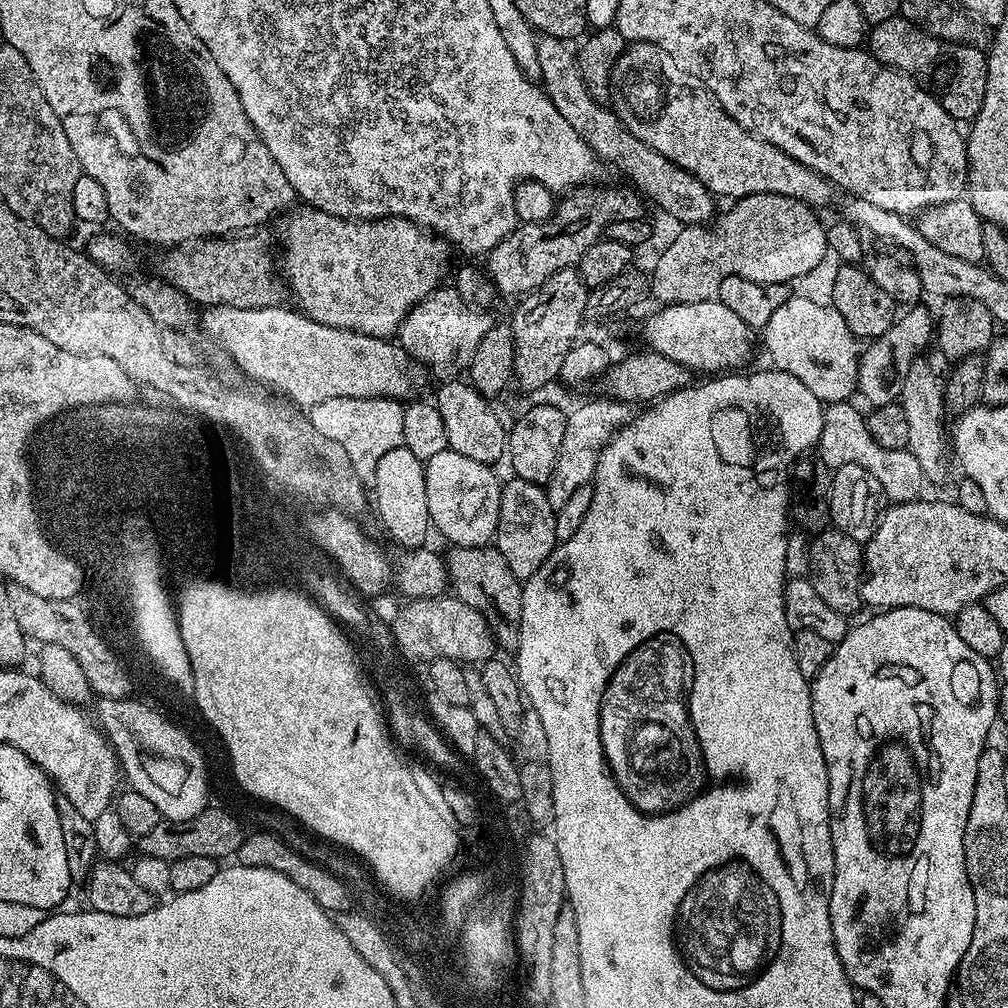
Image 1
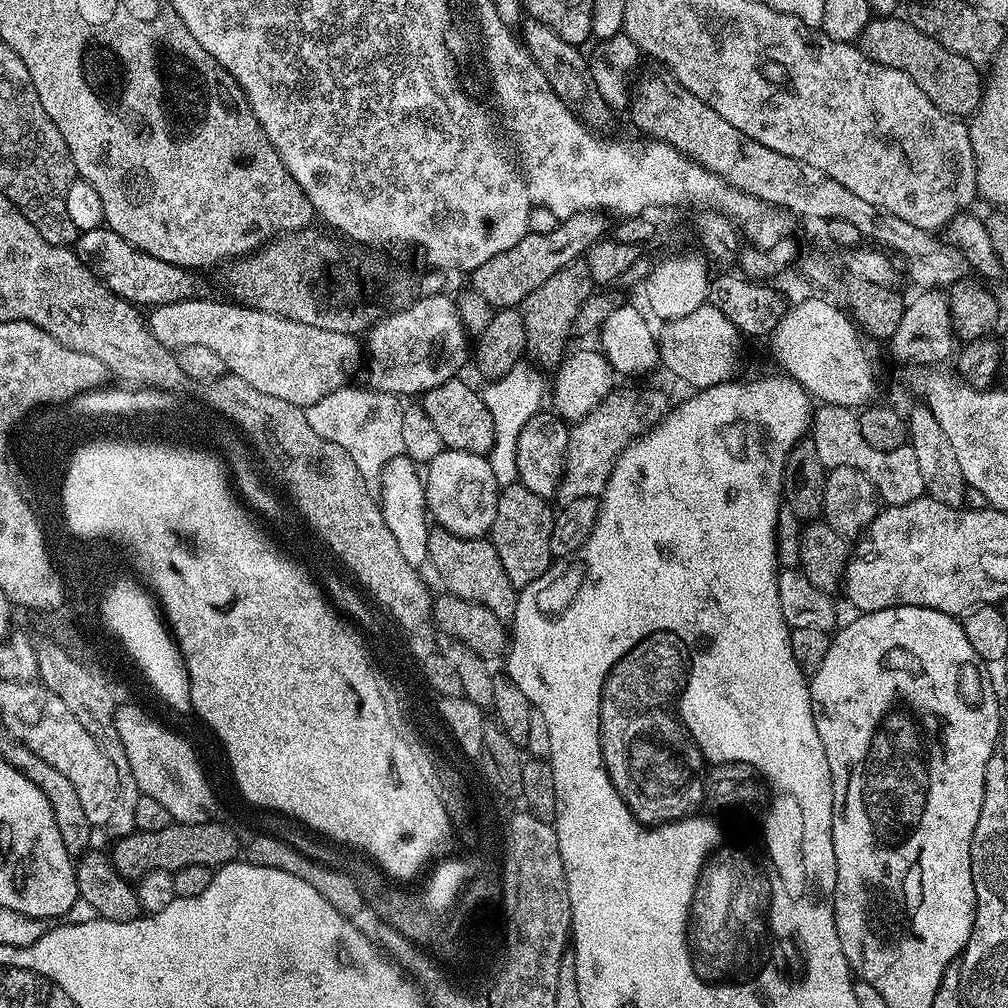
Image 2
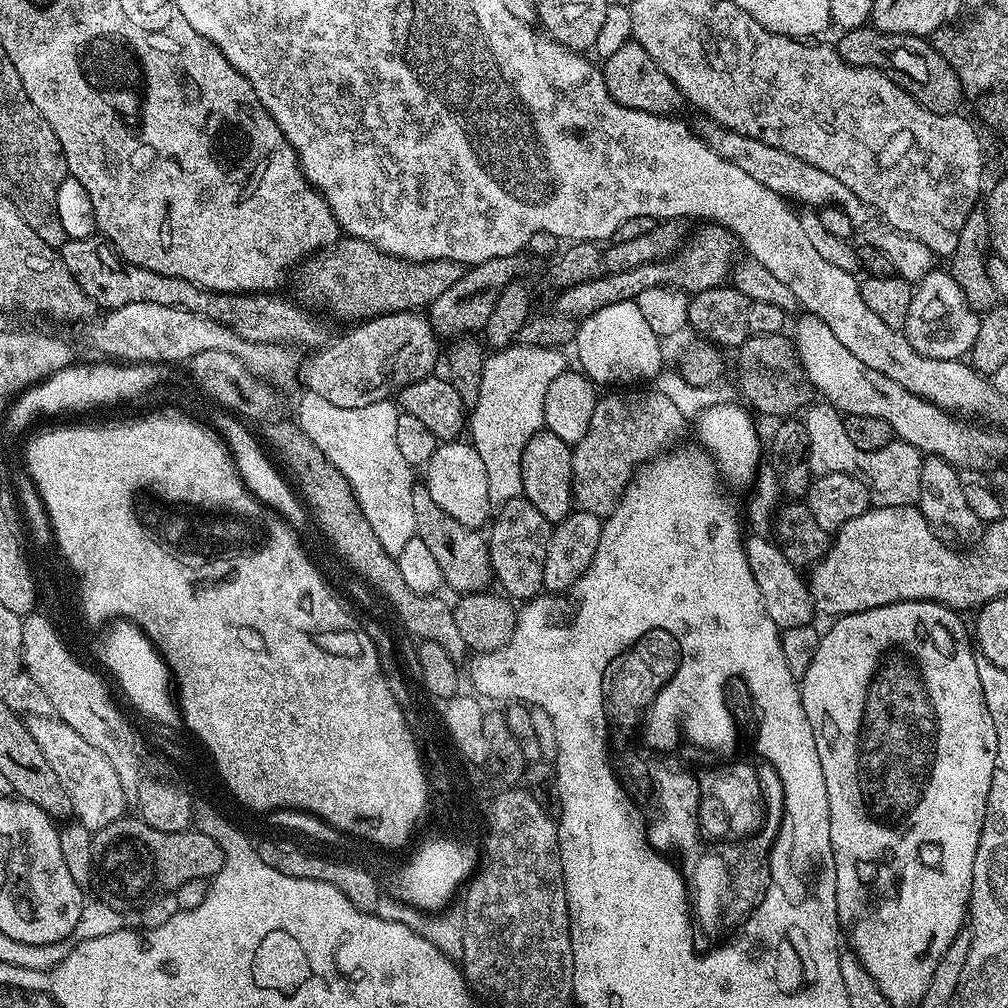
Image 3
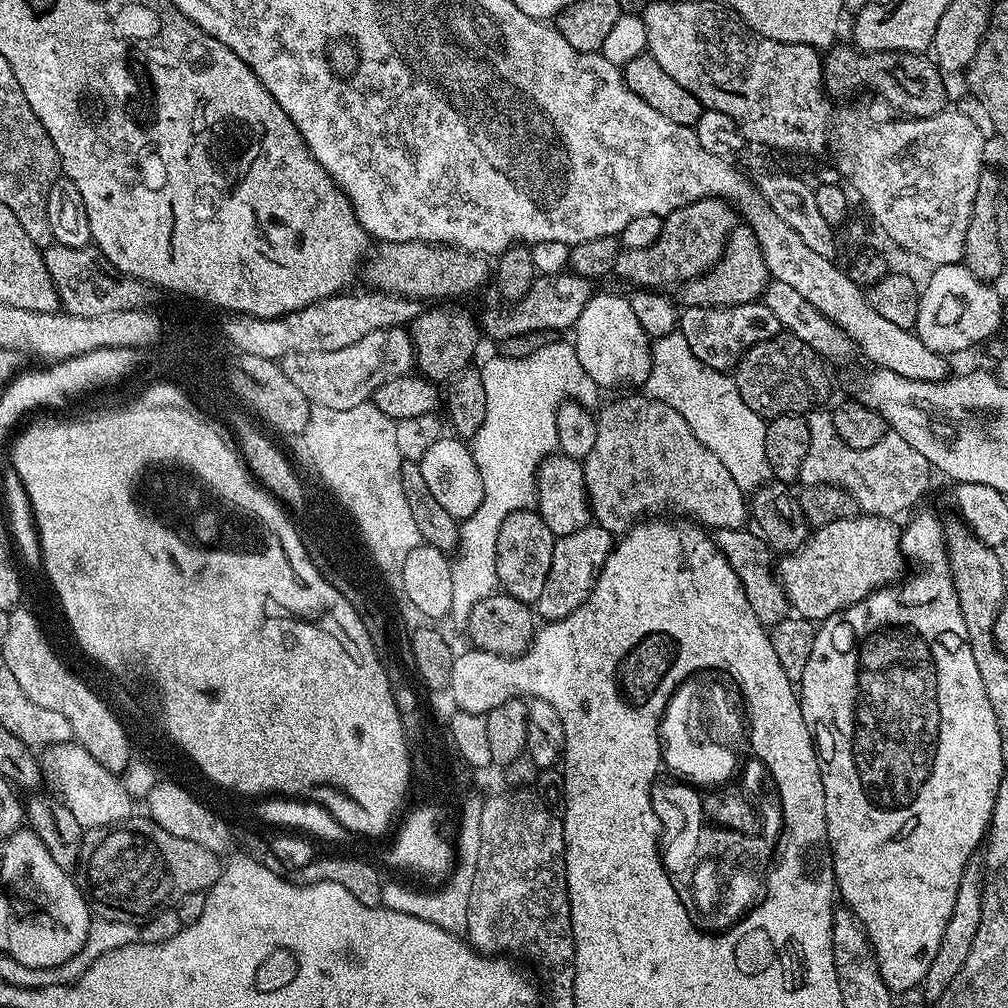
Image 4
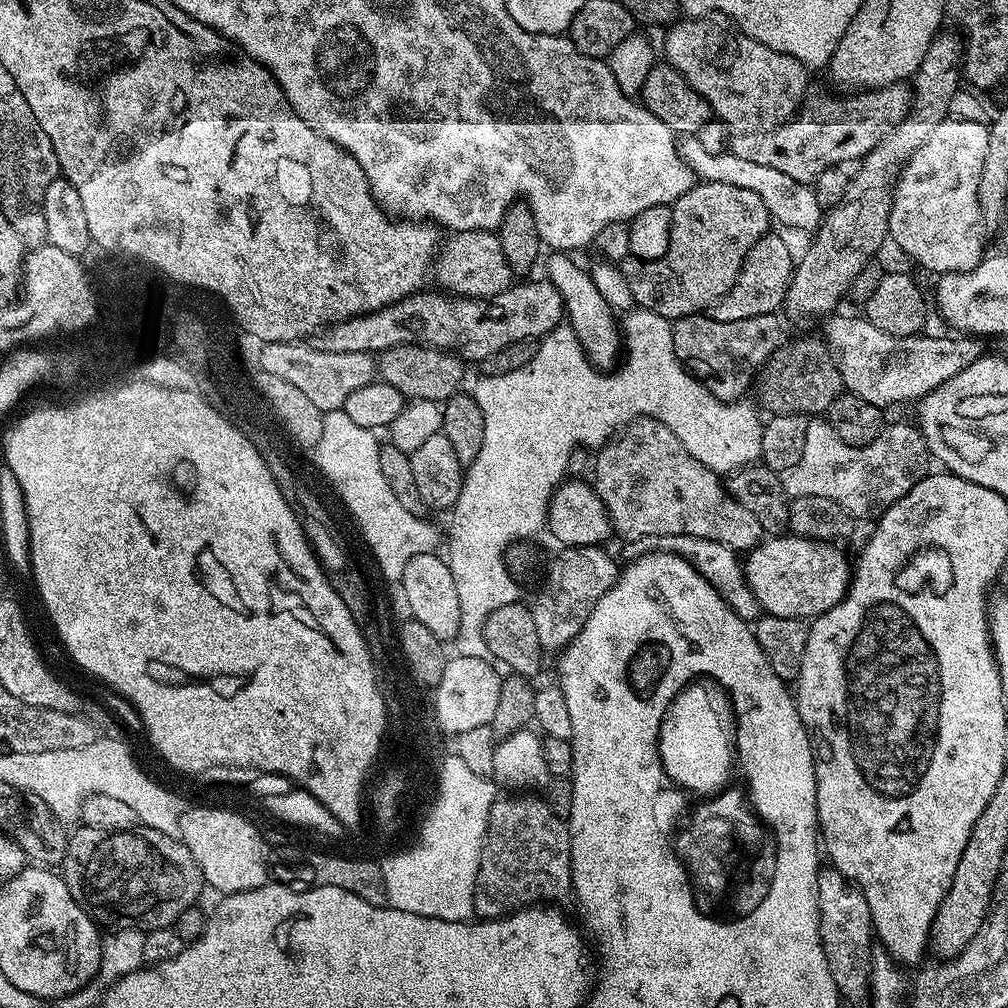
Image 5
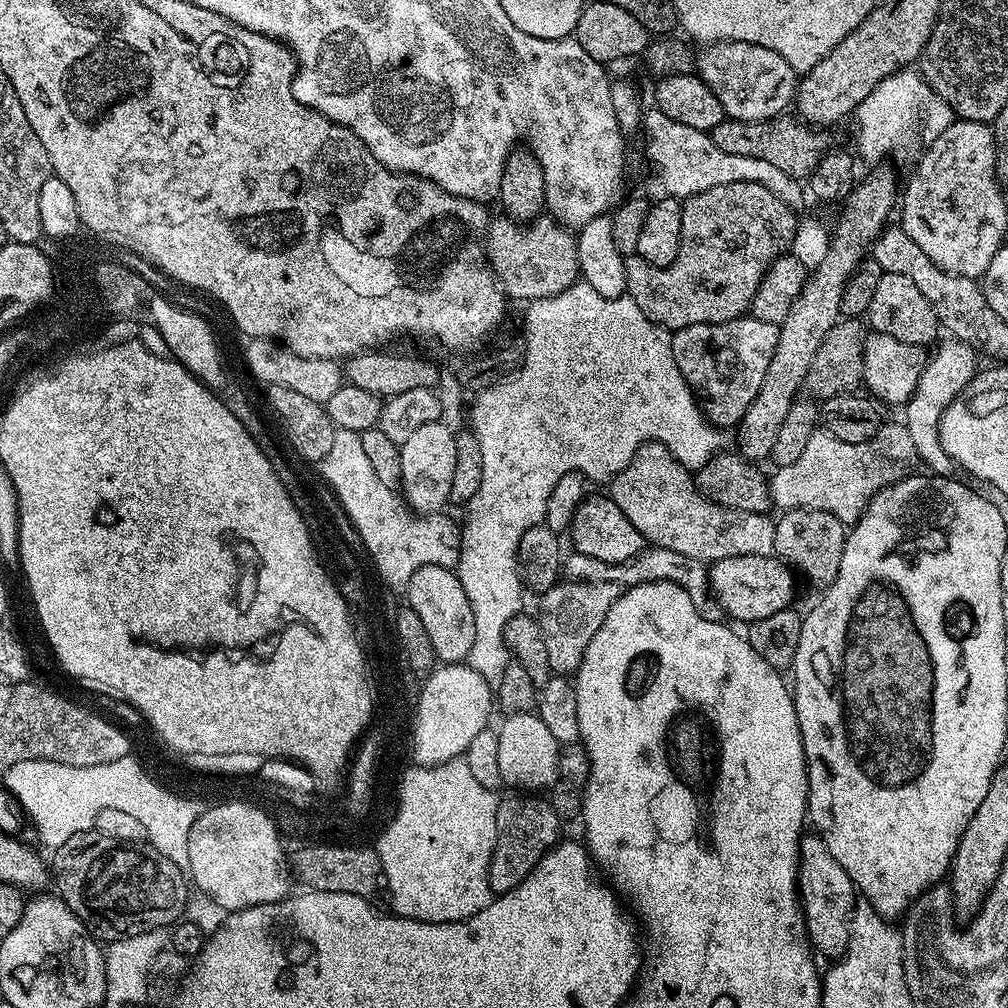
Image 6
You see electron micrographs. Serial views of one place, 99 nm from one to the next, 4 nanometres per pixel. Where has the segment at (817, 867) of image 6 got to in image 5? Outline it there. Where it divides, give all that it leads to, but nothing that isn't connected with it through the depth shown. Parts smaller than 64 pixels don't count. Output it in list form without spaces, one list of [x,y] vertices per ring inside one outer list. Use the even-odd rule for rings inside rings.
[[[831,866],[821,867],[818,874],[818,918],[822,950],[826,954],[826,966],[830,966],[830,978],[834,978],[836,988],[845,1001],[863,1001],[872,987],[874,929],[870,906],[866,906],[863,894],[838,869]]]

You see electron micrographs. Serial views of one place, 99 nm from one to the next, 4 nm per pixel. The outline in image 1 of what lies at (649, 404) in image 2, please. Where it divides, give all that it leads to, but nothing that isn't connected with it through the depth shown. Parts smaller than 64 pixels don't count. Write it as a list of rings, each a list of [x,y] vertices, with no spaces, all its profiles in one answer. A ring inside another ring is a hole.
[[[599,398],[588,400],[577,406],[573,412],[567,413],[566,434],[562,438],[562,450],[558,450],[558,462],[554,462],[554,474],[546,485],[550,506],[555,509],[566,506],[576,492],[585,491],[596,479],[596,467],[600,461],[602,450],[611,440],[612,435],[624,425],[632,421],[633,405],[613,400]]]

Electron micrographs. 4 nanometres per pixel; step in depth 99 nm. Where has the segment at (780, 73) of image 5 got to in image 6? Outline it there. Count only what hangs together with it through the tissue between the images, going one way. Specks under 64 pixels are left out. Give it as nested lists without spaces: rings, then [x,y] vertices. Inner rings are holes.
[[[721,40],[709,43],[701,52],[694,56],[694,68],[701,80],[718,94],[718,102],[722,102],[725,117],[729,120],[769,120],[772,116],[781,115],[784,108],[793,103],[798,83],[798,73],[792,69],[774,50],[766,50],[766,46],[754,46],[748,42],[734,42],[733,40]]]

